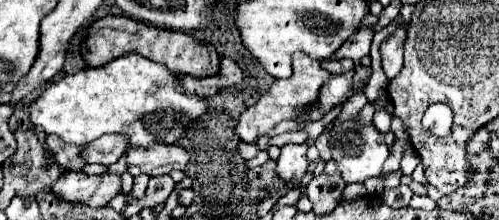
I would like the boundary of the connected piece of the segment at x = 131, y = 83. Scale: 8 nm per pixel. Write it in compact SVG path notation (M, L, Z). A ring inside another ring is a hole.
M124 54L104 66L84 68L76 74L64 76L48 84L48 88L30 102L30 122L40 126L46 134L56 134L68 144L90 144L102 134L128 134L130 146L148 146L148 144L174 144L188 128L190 122L206 114L206 98L184 96L176 84L176 74L170 74L168 68L150 62L140 54Z

